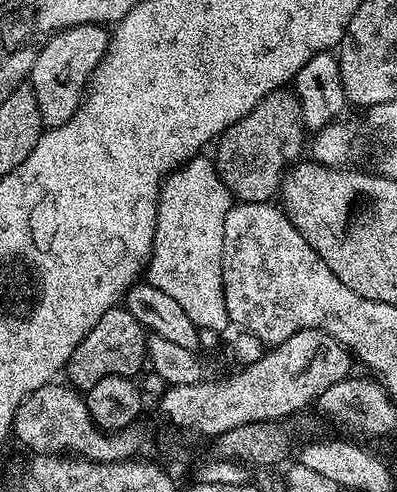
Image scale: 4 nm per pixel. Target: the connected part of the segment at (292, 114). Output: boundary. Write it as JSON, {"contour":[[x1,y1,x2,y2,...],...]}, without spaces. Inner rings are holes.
{"contour":[[277,88,244,118,240,118,240,122,222,133,216,144,218,153,213,153,212,159,219,178,235,201,265,204,279,195,283,176,301,157,298,155,304,152,307,140,308,129,297,96,286,88]]}

